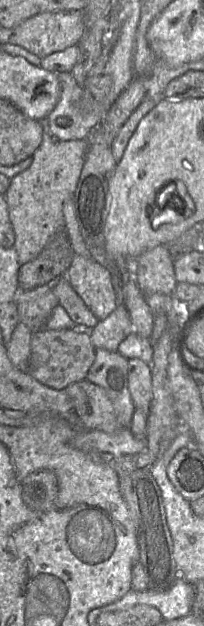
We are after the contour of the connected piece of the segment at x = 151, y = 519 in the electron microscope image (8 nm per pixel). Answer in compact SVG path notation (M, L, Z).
M138 469L120 474L119 489L136 528L139 547L138 561L144 566L147 575L147 590L165 592L178 577L173 556L173 541L167 524L161 491L149 469Z

